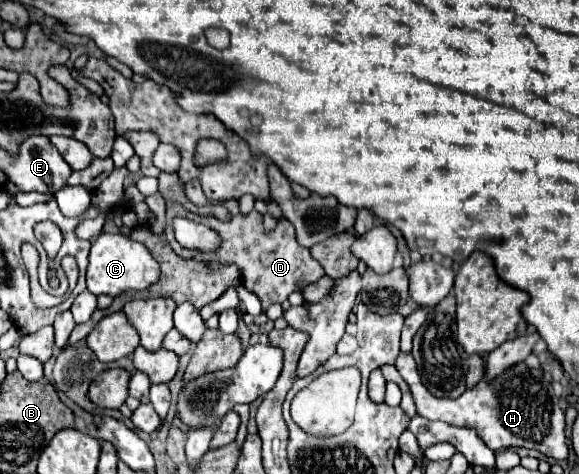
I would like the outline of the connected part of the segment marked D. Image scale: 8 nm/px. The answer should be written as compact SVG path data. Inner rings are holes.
M228 201L224 205L230 211L230 221L228 223L222 223L222 221L218 221L214 217L198 217L198 215L192 215L192 213L184 211L182 205L174 205L172 209L166 211L168 225L172 223L174 217L188 217L190 215L190 219L196 219L196 221L208 225L210 229L214 229L220 235L220 247L214 253L198 253L194 249L180 247L180 243L174 239L174 231L168 227L164 235L166 235L168 243L172 245L172 249L176 251L176 255L186 257L186 259L198 259L198 261L236 263L238 269L242 271L242 279L244 279L246 289L260 299L262 311L266 311L274 303L286 301L290 293L302 291L306 285L316 283L324 275L322 265L310 255L310 251L304 249L304 247L300 247L296 243L294 225L290 221L282 219L282 221L278 221L278 225L276 225L274 231L266 231L264 225L262 225L262 215L260 213L252 211L250 215L244 217L244 215L240 215L236 201Z

